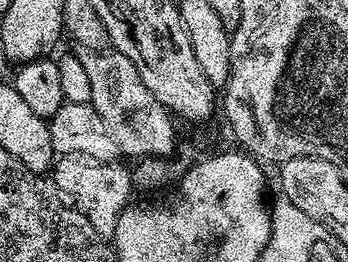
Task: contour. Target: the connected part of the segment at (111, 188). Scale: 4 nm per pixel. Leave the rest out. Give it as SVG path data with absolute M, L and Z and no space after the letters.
M63 155L51 168L53 183L79 210L95 225L100 235L112 237L119 225L119 217L130 206L129 194L134 194L133 177L128 166L120 167L120 162L100 163L90 155Z

